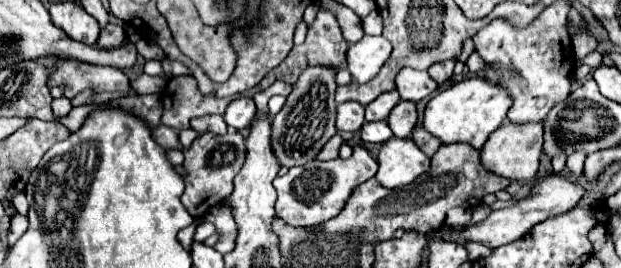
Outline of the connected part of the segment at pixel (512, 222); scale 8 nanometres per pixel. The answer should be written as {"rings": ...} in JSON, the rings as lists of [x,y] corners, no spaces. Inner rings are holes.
{"rings":[[[551,172],[549,176],[541,178],[529,192],[527,198],[519,200],[517,204],[509,206],[509,208],[501,208],[501,210],[495,210],[491,212],[485,220],[481,220],[479,224],[463,230],[463,232],[447,232],[447,230],[439,230],[439,234],[445,238],[445,240],[453,240],[457,244],[463,244],[467,240],[473,240],[473,242],[479,242],[487,248],[499,248],[503,244],[509,244],[509,242],[515,242],[519,240],[521,236],[525,236],[535,224],[541,224],[543,220],[549,220],[549,218],[555,218],[555,216],[561,216],[561,214],[567,214],[571,212],[571,208],[577,206],[577,202],[581,200],[583,196],[583,188],[575,182],[571,182],[567,176],[563,174],[555,174]]]}

